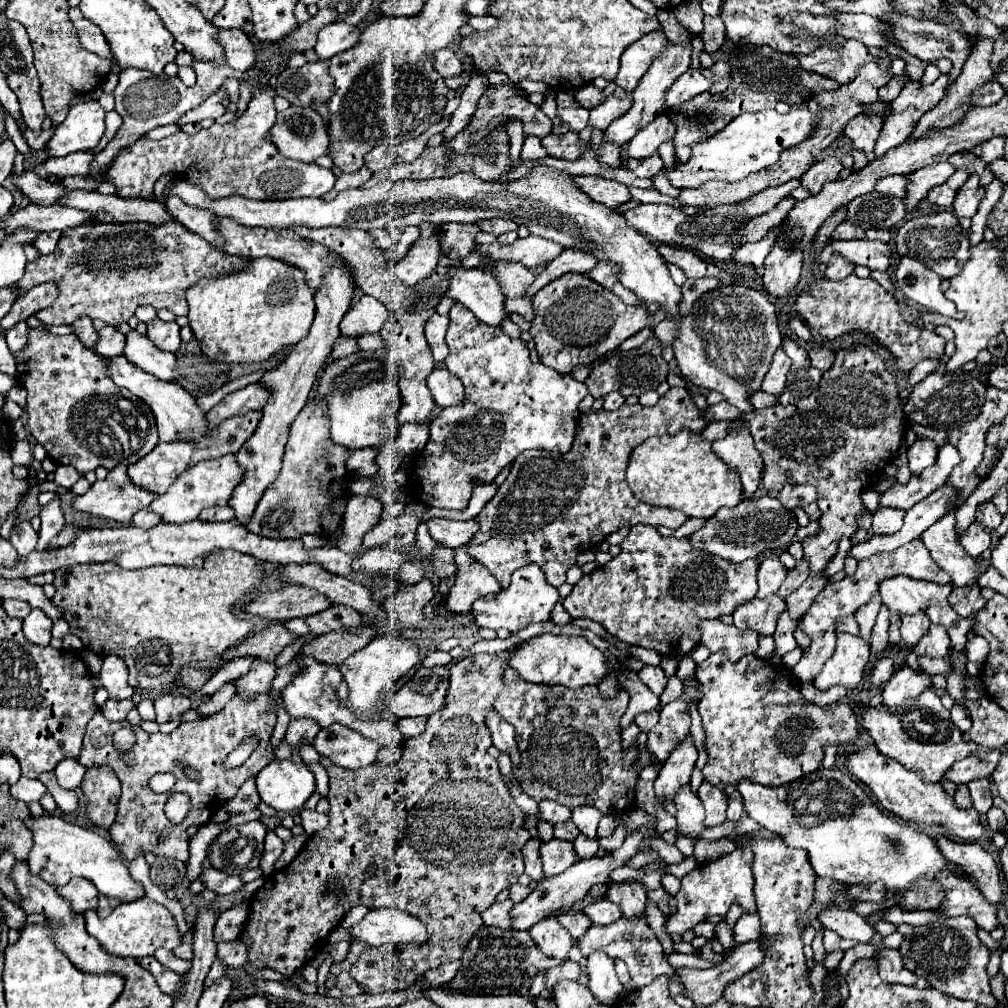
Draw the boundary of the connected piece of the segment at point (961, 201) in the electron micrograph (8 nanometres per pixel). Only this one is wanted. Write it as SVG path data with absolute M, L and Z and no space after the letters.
M970 175L970 179L960 187L960 193L954 199L954 215L956 217L972 217L984 199L986 189L980 185L978 175Z

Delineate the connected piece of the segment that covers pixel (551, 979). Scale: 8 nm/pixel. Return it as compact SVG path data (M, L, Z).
M564 959L562 965L552 967L552 969L546 973L546 987L552 991L552 985L556 985L556 981L578 979L580 973L582 973L582 969L580 969L578 963L574 963L572 959Z

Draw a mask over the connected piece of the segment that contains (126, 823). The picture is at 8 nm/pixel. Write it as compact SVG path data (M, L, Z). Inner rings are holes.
M256 695L250 699L244 697L234 697L222 711L204 717L200 721L188 721L180 723L172 733L146 733L142 727L132 727L136 733L136 743L134 749L128 753L118 753L114 747L114 733L122 727L130 729L128 721L108 721L102 711L96 711L96 715L88 721L88 729L84 735L84 747L78 757L78 761L84 767L92 765L112 765L116 767L116 773L122 783L122 797L118 801L118 817L110 827L110 837L122 851L122 855L132 861L140 851L154 853L158 857L172 857L178 861L188 861L188 835L186 827L190 825L206 825L210 817L228 801L236 795L240 785L256 775L262 767L266 767L272 761L272 747L270 747L270 735L274 729L274 721L264 721L260 713L268 709L268 697ZM246 737L258 737L258 747L254 753L236 769L224 769L222 761L230 751L234 751ZM184 767L196 769L198 779L190 779L184 773ZM156 773L174 773L176 775L176 785L172 787L174 791L168 793L154 793L148 787L148 781ZM172 793L186 793L190 797L190 811L182 823L172 823L166 813L164 805Z

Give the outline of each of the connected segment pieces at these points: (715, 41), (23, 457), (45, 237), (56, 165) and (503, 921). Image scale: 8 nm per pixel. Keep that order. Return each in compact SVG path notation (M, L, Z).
M710 15L704 17L704 31L702 31L702 37L704 37L704 49L706 49L708 53L718 51L718 49L726 43L724 23L720 21L720 17L710 17Z
M18 441L12 449L12 461L18 465L24 465L24 467L30 467L35 471L42 469L41 462L32 457L32 449L30 449L30 443L28 441Z
M40 231L38 237L36 237L36 241L34 241L32 245L34 245L42 255L44 255L44 253L52 253L52 249L56 249L56 243L58 243L60 235L62 235L62 233L56 233L56 231Z
M74 151L66 157L58 157L58 159L48 159L40 165L36 165L32 171L38 175L38 177L44 177L44 179L50 179L50 177L58 177L58 179L64 179L68 175L86 175L88 173L88 165L92 161L94 153L92 151Z
M506 899L504 903L494 903L492 907L488 907L482 913L484 925L488 925L488 927L500 927L500 929L510 929L510 925L512 925L512 917L510 917L512 905L514 903L510 899Z

